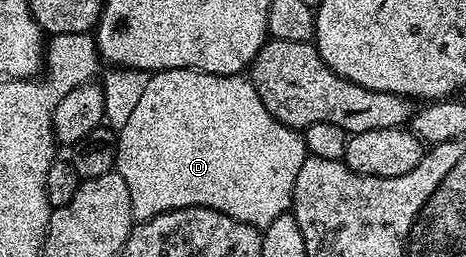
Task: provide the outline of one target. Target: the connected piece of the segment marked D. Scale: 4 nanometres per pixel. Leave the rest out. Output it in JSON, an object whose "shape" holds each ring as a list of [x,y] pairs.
{"shape":[[[188,67],[187,69],[155,71],[150,74],[139,105],[132,111],[127,123],[119,129],[115,169],[121,174],[123,181],[127,181],[127,193],[131,193],[131,209],[134,220],[144,221],[184,207],[210,207],[235,221],[250,223],[252,227],[264,229],[271,225],[271,221],[275,221],[275,217],[286,214],[292,208],[295,177],[299,173],[299,165],[303,165],[306,157],[304,134],[296,127],[283,125],[275,117],[271,117],[271,113],[267,113],[267,105],[263,105],[263,101],[259,101],[259,93],[255,93],[255,87],[248,77],[212,75],[202,71],[192,71]]]}

